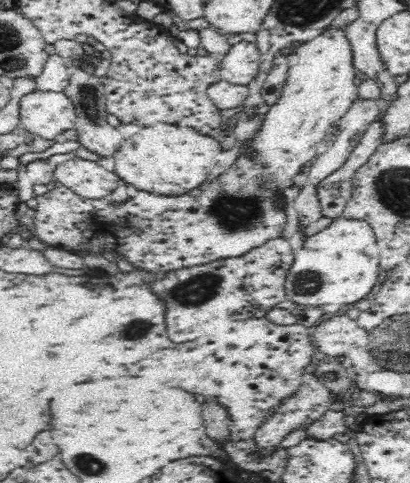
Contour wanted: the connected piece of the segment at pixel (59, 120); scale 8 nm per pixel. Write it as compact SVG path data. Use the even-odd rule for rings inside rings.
M36 89L20 99L21 130L30 136L54 140L67 130L75 130L76 121L73 101L64 92Z

